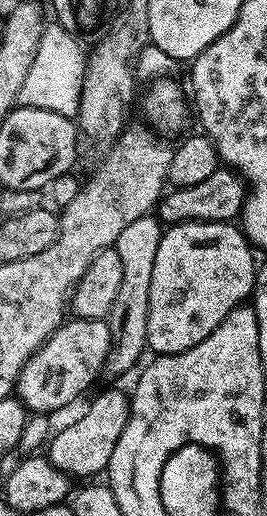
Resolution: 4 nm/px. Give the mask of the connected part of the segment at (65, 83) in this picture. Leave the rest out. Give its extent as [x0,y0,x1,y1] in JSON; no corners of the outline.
[17,20,88,119]

